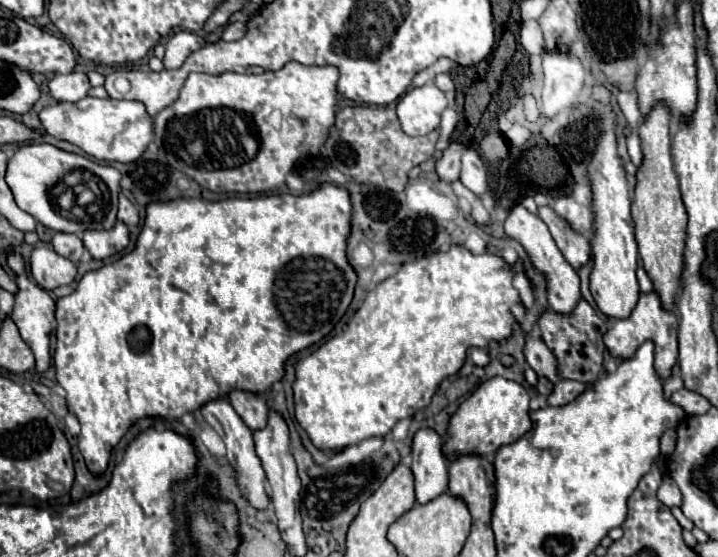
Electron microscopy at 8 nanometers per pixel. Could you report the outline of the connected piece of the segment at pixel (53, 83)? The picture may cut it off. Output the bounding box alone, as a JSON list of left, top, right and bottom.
[49,71,89,101]

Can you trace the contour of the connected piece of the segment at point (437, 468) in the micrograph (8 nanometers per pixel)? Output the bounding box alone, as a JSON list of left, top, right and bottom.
[413,429,447,503]

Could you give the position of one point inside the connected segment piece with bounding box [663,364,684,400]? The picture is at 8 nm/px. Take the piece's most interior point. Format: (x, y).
(674, 382)

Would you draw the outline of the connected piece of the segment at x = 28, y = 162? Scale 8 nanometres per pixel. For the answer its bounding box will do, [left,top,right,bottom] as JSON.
[7,143,121,235]

